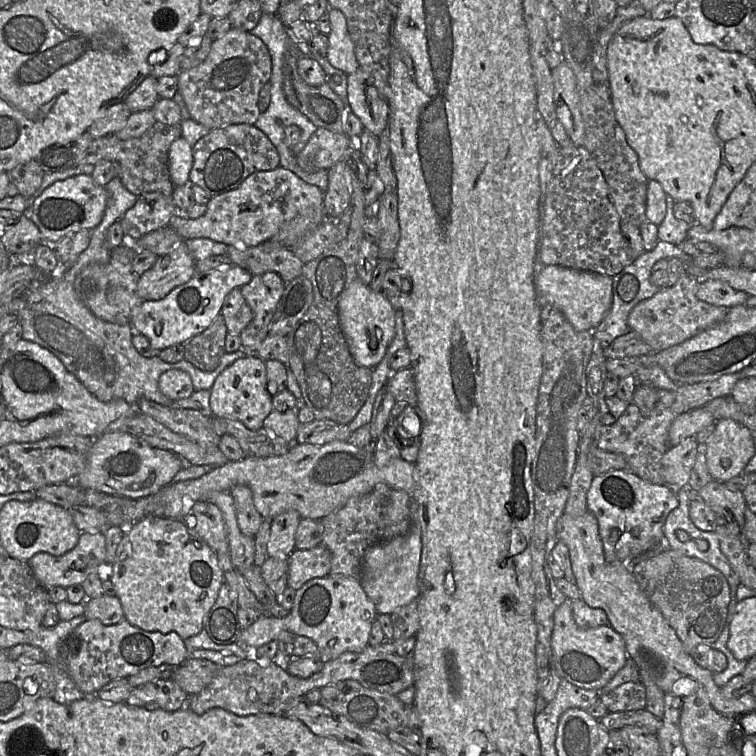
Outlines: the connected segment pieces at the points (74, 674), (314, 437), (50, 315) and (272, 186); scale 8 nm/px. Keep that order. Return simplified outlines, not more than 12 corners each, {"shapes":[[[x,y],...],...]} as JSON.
{"shapes":[[[126,618],[67,636],[66,671],[87,696],[188,658],[176,632]],[[329,419],[300,423],[295,443],[347,441],[348,424]],[[75,262],[22,295],[22,338],[97,399],[213,416],[210,390],[172,400],[174,369],[77,297]],[[279,166],[176,213],[184,240],[252,247],[324,192]]]}

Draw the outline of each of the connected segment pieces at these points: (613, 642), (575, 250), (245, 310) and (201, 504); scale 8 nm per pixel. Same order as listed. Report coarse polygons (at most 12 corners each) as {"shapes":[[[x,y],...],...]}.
{"shapes":[[[567,598],[554,612],[560,678],[600,691],[628,659],[609,624],[578,627]],[[558,145],[539,261],[613,277],[635,261],[587,149]],[[240,288],[225,297],[220,315],[239,335],[253,319]],[[198,501],[180,518],[215,552],[228,552],[221,510]]]}

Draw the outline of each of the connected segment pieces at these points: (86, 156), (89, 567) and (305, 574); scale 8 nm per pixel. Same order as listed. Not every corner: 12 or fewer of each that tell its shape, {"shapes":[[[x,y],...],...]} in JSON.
{"shapes":[[[156,121],[137,138],[94,138],[76,165],[120,165],[134,195],[171,197],[168,152],[181,124]],[[104,531],[81,532],[65,554],[28,562],[46,590],[107,568]],[[320,543],[294,550],[287,587],[329,575],[331,553]]]}

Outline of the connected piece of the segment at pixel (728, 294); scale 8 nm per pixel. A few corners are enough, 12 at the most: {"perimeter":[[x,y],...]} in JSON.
{"perimeter":[[701,280],[696,296],[731,308],[750,295],[722,280]]}

